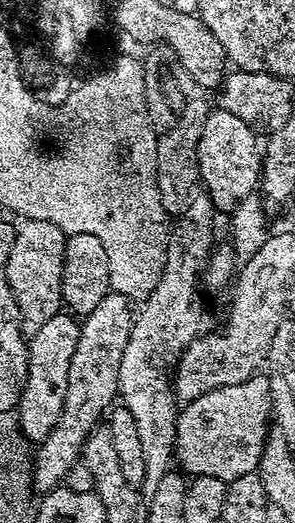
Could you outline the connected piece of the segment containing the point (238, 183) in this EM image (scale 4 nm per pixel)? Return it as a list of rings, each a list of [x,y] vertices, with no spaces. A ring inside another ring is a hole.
[[[218,108],[206,117],[198,145],[198,177],[215,211],[222,213],[223,210],[227,216],[233,215],[243,209],[249,203],[246,201],[259,189],[264,150],[260,142],[258,146],[257,137],[254,127],[231,112]]]

